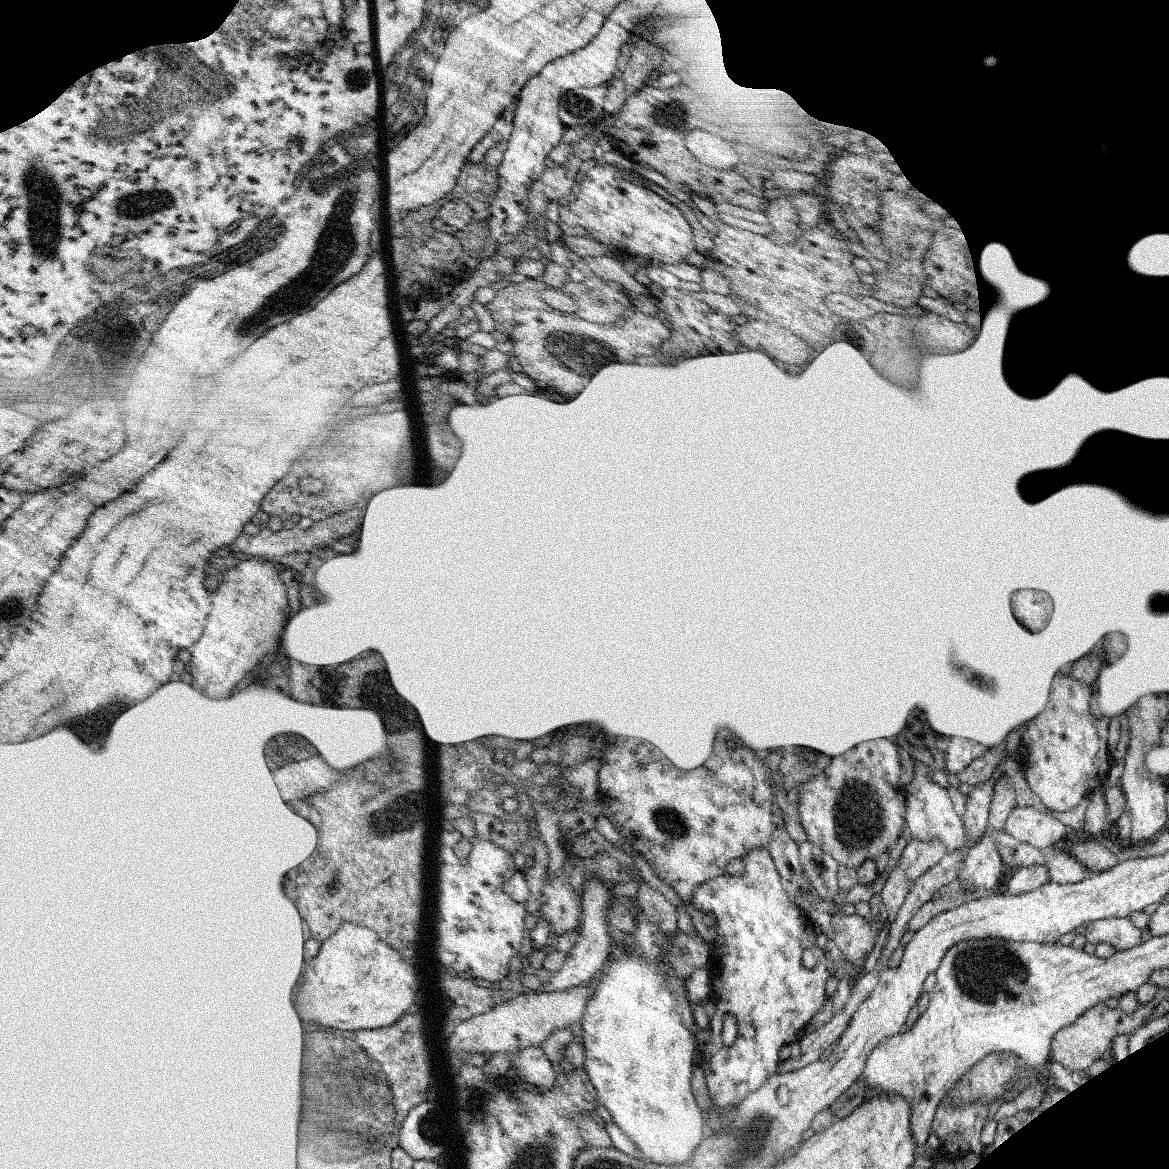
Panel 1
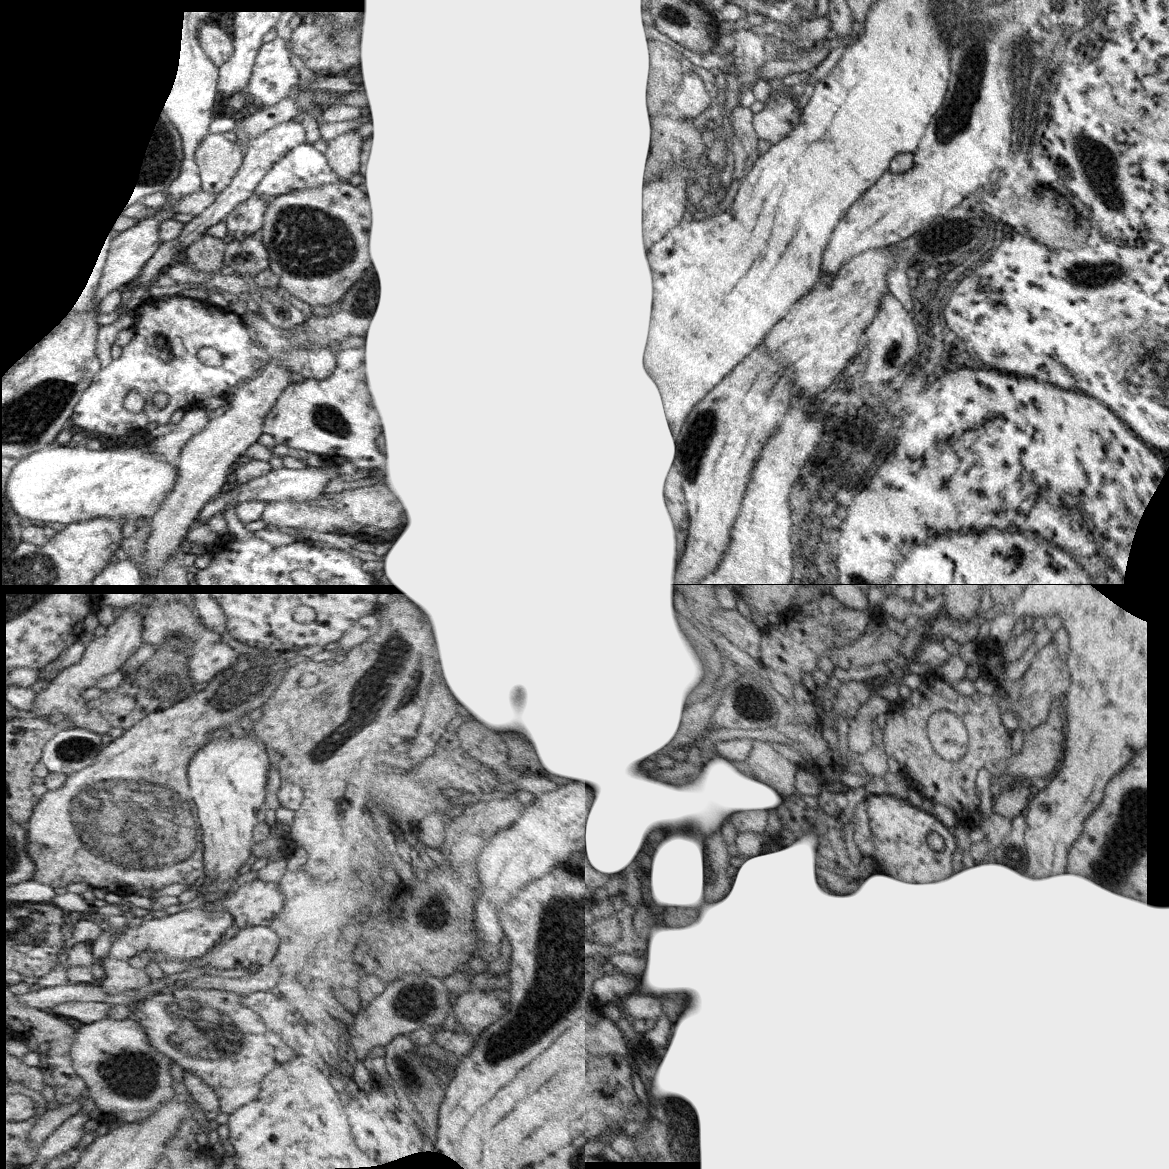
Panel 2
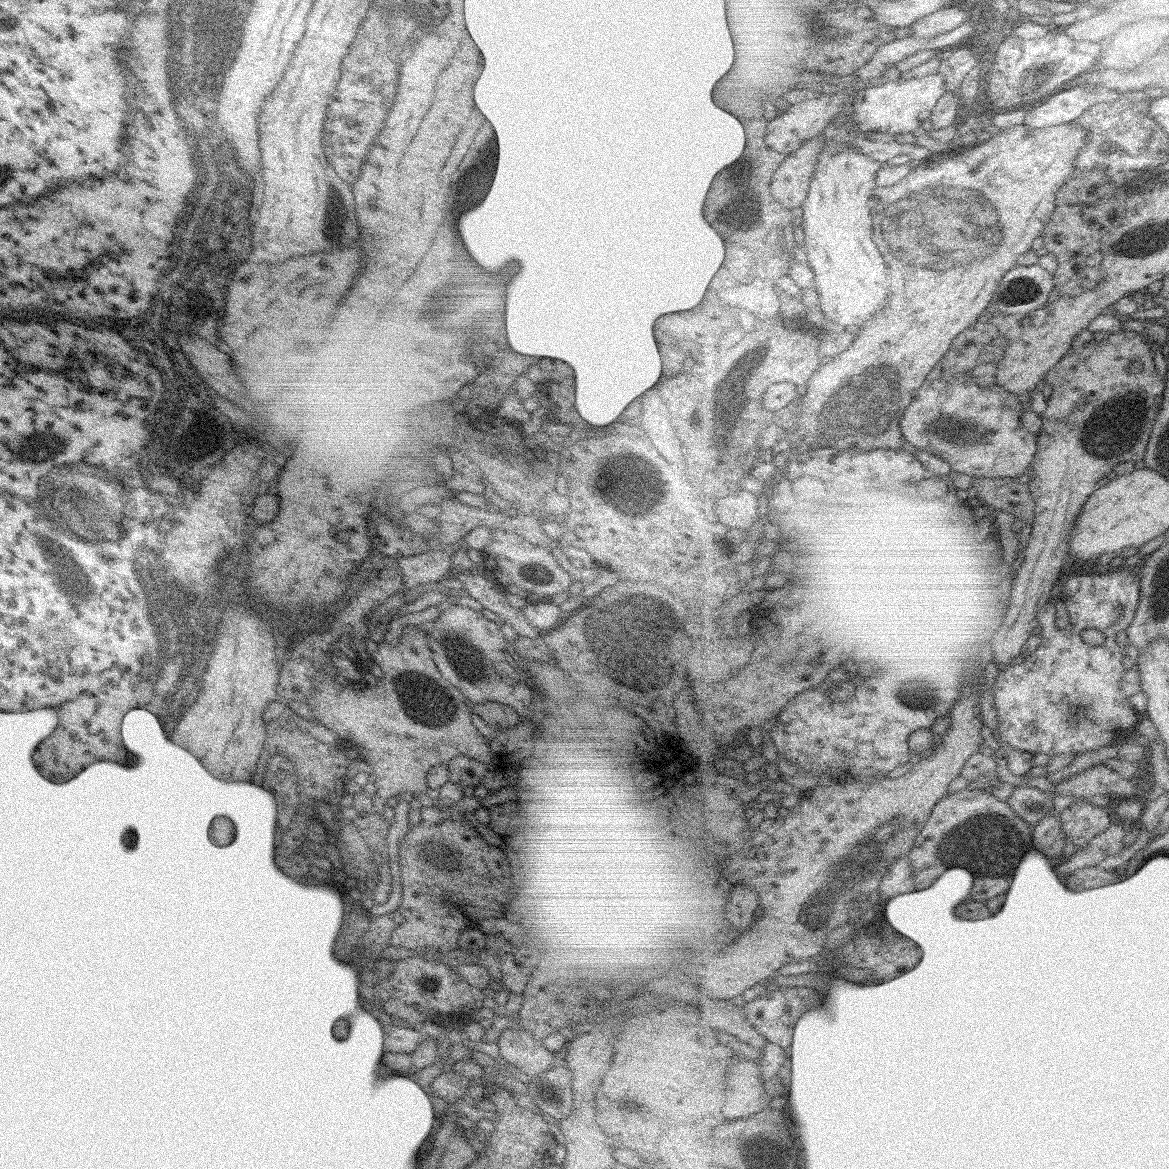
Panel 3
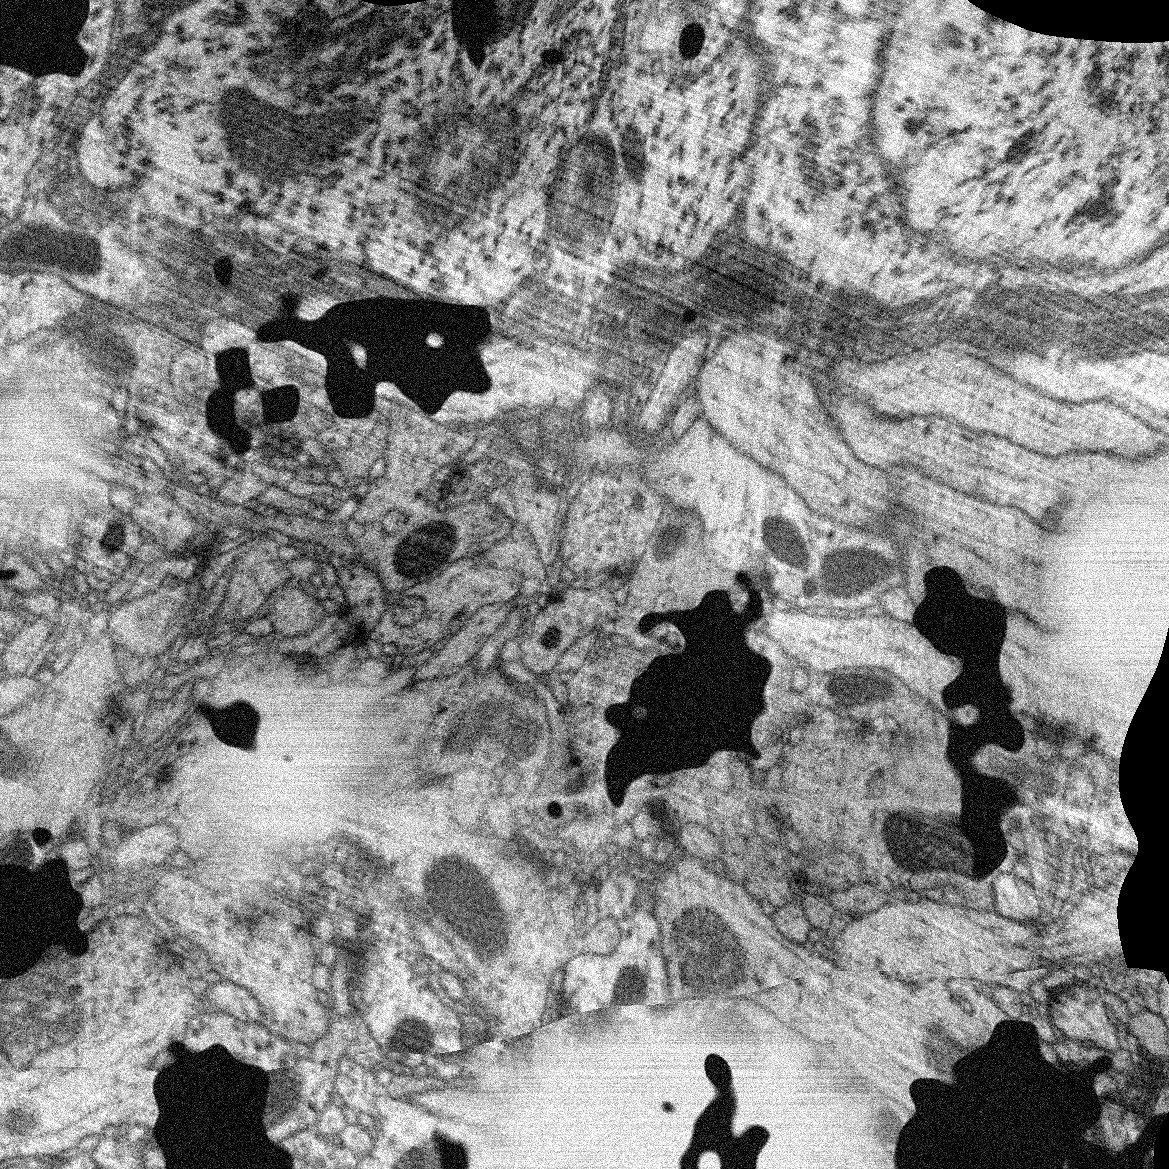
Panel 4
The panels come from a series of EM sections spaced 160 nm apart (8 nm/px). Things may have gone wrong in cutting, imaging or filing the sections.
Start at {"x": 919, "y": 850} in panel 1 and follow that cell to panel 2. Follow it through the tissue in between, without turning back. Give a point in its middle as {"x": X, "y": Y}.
{"x": 245, "y": 218}

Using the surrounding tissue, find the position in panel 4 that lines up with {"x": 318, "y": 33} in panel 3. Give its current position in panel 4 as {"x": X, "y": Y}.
{"x": 1018, "y": 412}

